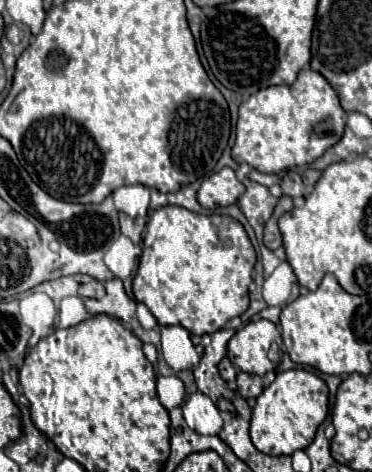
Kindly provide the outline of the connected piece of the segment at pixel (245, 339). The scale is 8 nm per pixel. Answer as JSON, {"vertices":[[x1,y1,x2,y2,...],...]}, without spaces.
{"vertices":[[256,320,240,328,228,342,228,358,234,368,264,376,281,358,282,337,270,320]]}

